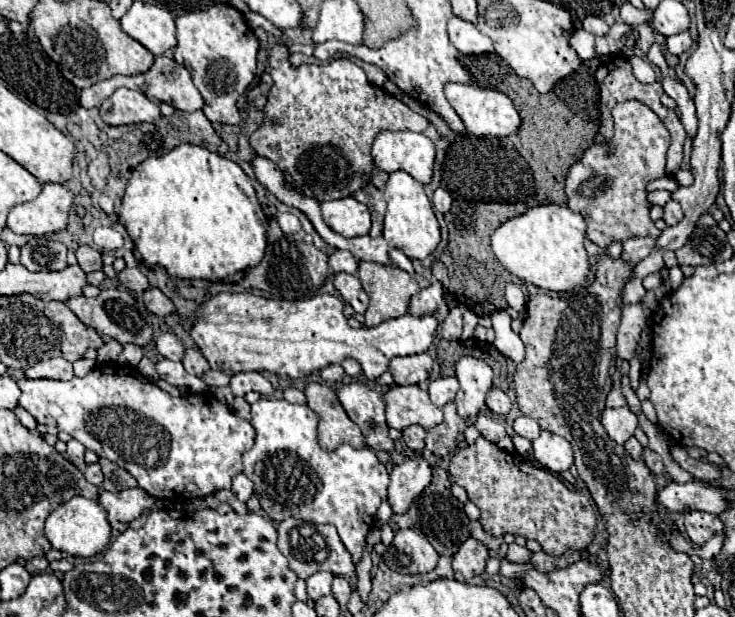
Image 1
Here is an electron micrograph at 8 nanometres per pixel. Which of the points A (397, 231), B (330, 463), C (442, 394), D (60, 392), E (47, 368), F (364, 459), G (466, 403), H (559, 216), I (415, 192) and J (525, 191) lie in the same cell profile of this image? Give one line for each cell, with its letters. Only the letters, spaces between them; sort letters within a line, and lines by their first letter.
A I
B F
C
D
E
G
H
J

